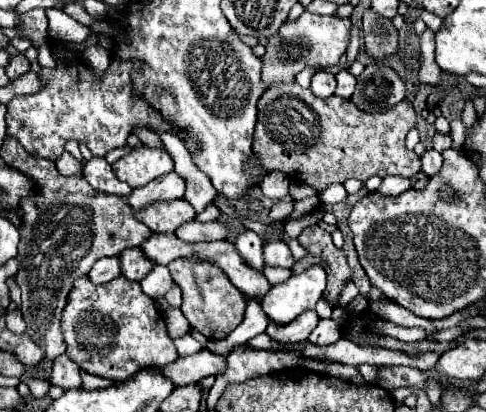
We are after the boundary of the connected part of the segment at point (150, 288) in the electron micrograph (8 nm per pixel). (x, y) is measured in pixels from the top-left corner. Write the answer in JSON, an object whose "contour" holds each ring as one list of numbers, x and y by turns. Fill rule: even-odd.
{"contour":[[154,266,154,270,150,270,150,274,146,274,146,278,140,280,140,286,144,294,150,294,150,298,156,300,174,286,174,280,166,266]]}

